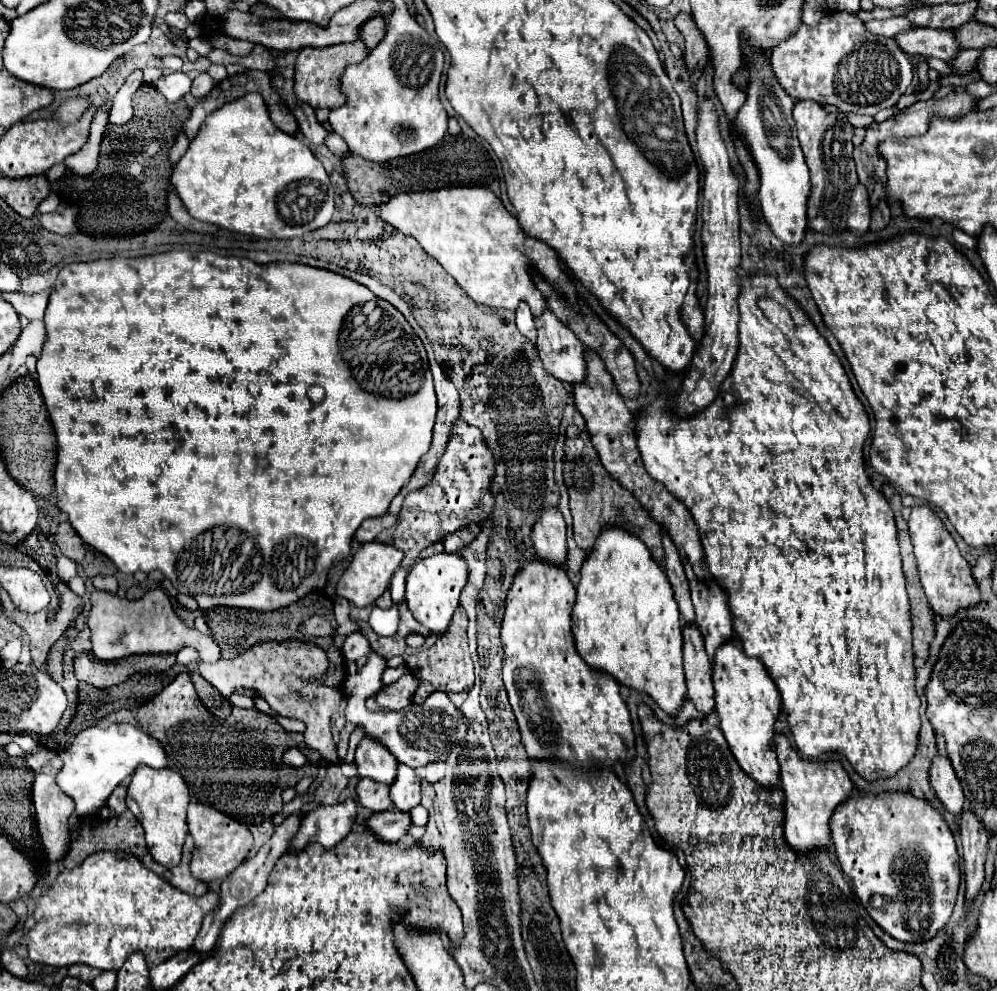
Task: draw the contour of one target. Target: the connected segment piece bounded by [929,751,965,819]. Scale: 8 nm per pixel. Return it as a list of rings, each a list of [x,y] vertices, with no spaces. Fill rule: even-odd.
[[[939,751],[933,759],[931,767],[931,787],[935,789],[935,795],[941,799],[943,807],[955,815],[955,819],[961,817],[965,807],[965,795],[959,785],[959,779],[955,777],[955,771],[951,769],[949,759]]]

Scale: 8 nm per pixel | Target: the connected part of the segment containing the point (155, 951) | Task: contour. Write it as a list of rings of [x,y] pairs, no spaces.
[[[103,851],[87,857],[83,865],[59,873],[53,887],[39,899],[35,913],[25,921],[25,943],[31,961],[53,967],[85,963],[89,967],[117,971],[135,951],[141,951],[147,965],[155,967],[193,945],[205,913],[215,909],[215,905],[219,905],[219,895],[215,891],[207,891],[201,897],[187,895],[151,873],[135,855]]]

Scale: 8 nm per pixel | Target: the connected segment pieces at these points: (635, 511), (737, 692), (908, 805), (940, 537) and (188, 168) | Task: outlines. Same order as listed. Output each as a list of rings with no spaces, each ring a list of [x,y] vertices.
[[[577,427],[567,429],[563,469],[565,469],[565,483],[569,487],[569,507],[571,507],[571,515],[573,515],[573,539],[579,549],[589,553],[595,539],[599,537],[599,533],[609,525],[609,527],[617,527],[617,529],[623,529],[623,531],[639,537],[647,545],[647,549],[655,557],[655,561],[661,567],[665,565],[665,551],[661,545],[659,525],[655,525],[655,521],[651,521],[651,517],[647,517],[647,511],[641,509],[639,501],[635,501],[635,497],[627,489],[623,489],[603,469],[603,465],[597,457],[597,451],[593,449],[593,445],[589,441],[581,441],[581,433]]]
[[[733,641],[721,645],[713,663],[715,709],[721,721],[721,731],[731,747],[741,769],[765,789],[779,785],[779,763],[775,755],[775,721],[781,713],[781,693],[771,681],[767,669],[757,659],[751,659]]]
[[[885,793],[881,797],[851,797],[851,801],[847,801],[847,805],[841,805],[839,809],[835,809],[835,817],[831,817],[831,831],[833,831],[833,847],[837,851],[839,857],[839,865],[841,871],[851,879],[851,885],[855,889],[855,895],[859,897],[859,903],[867,909],[869,917],[893,939],[901,941],[901,943],[923,943],[933,939],[939,929],[943,929],[951,917],[955,899],[957,899],[957,887],[959,887],[959,855],[955,849],[955,839],[945,823],[945,819],[941,817],[939,811],[935,811],[927,801],[917,799],[915,795],[909,793]]]
[[[913,507],[909,517],[909,535],[913,543],[913,553],[917,559],[917,573],[921,587],[927,595],[929,607],[935,615],[953,617],[957,611],[979,605],[981,593],[971,573],[971,565],[959,553],[957,543],[945,529],[943,521],[931,507]]]
[[[259,93],[233,99],[203,121],[187,153],[175,165],[171,185],[195,219],[261,239],[301,237],[313,229],[325,227],[335,211],[335,187],[321,161],[303,141],[275,127],[267,103]]]

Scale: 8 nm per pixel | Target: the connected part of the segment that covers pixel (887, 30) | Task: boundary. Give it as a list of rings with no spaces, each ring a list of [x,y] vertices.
[[[893,17],[893,19],[885,19],[885,21],[867,21],[865,23],[867,31],[875,33],[875,35],[883,35],[883,37],[895,37],[895,33],[901,33],[901,29],[911,29],[913,25],[909,25],[909,21],[903,21],[903,17]]]

